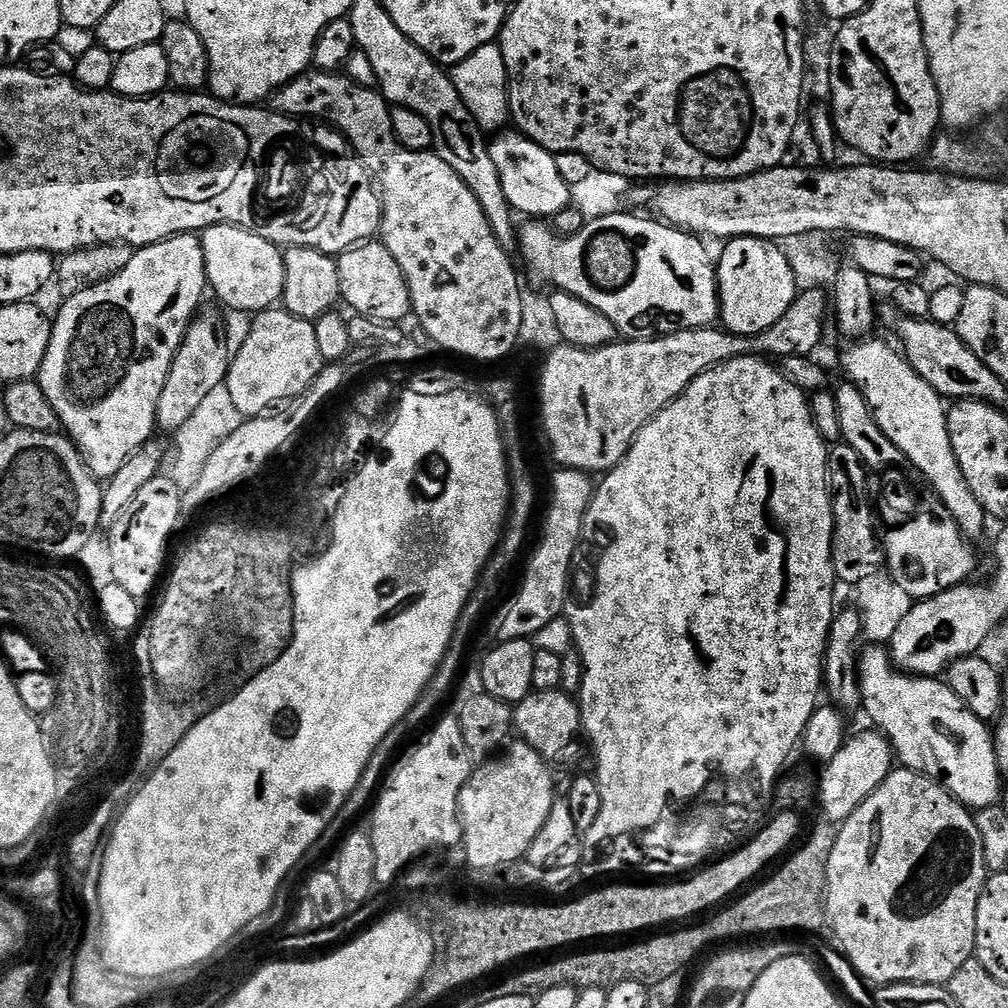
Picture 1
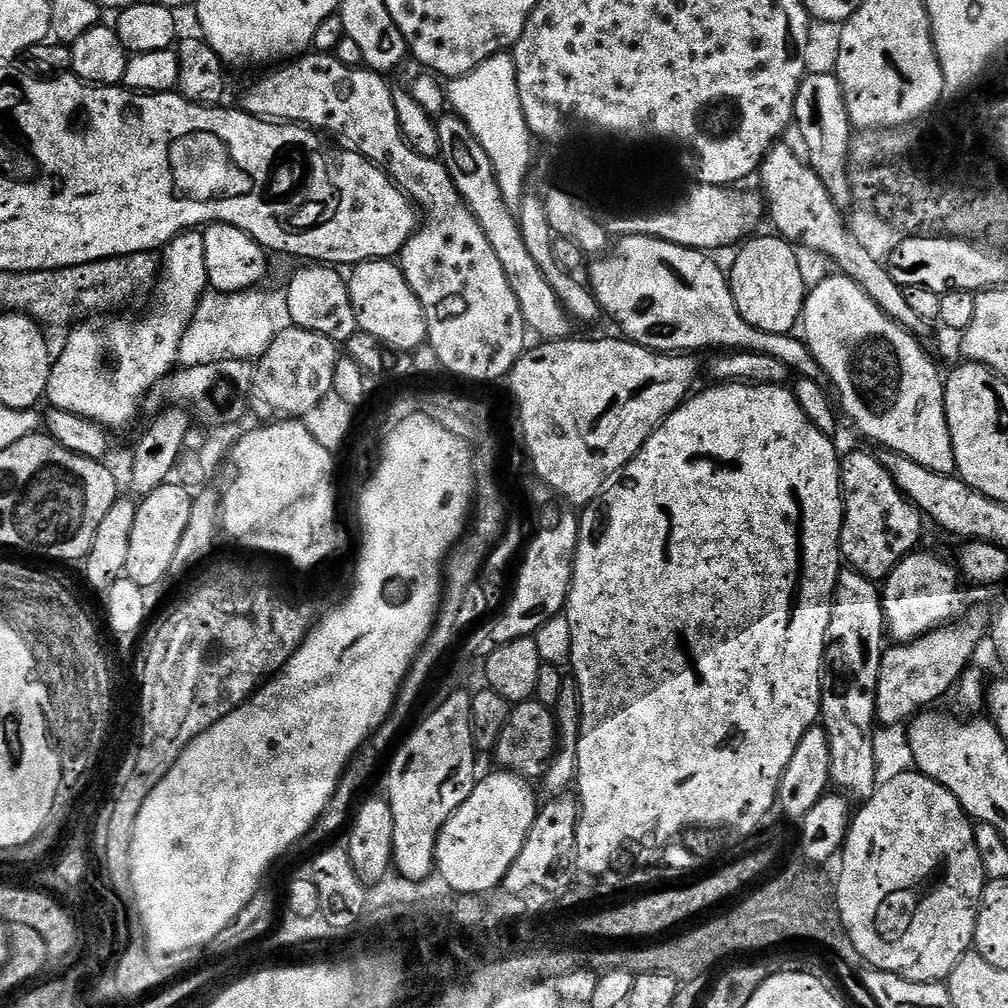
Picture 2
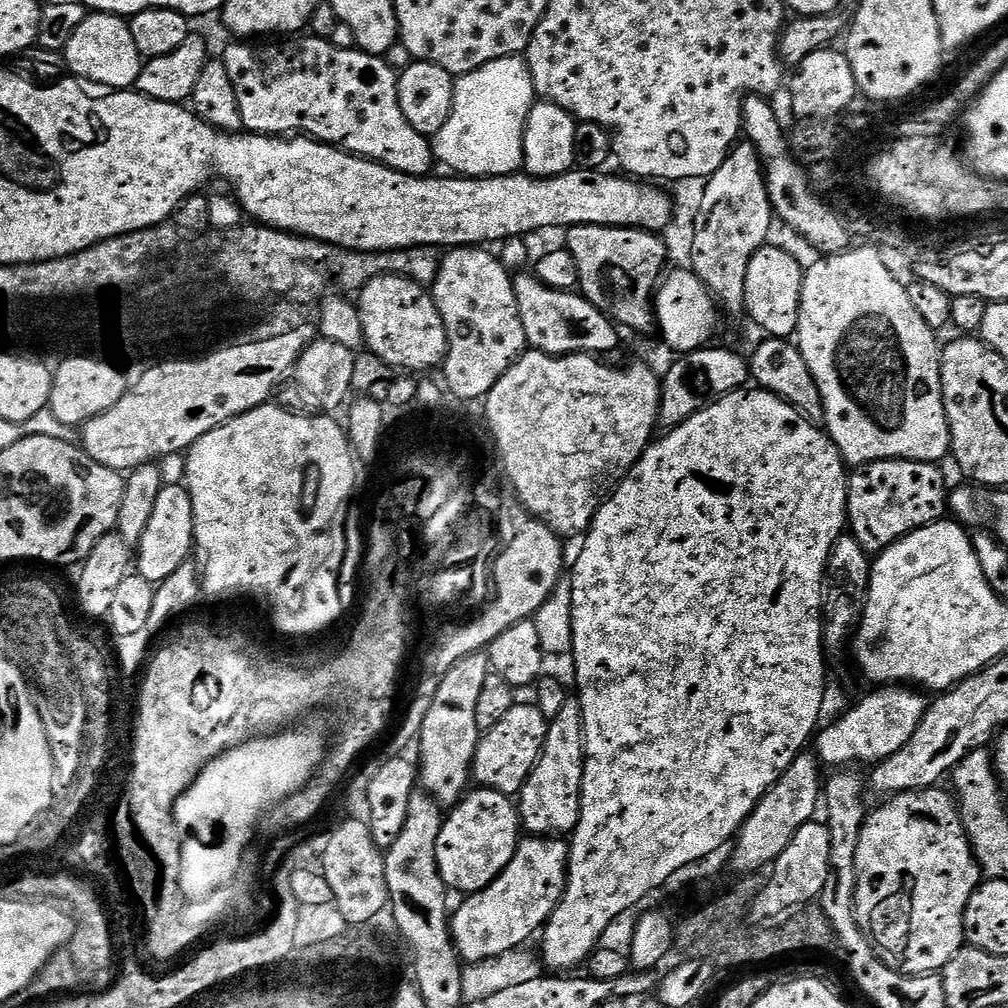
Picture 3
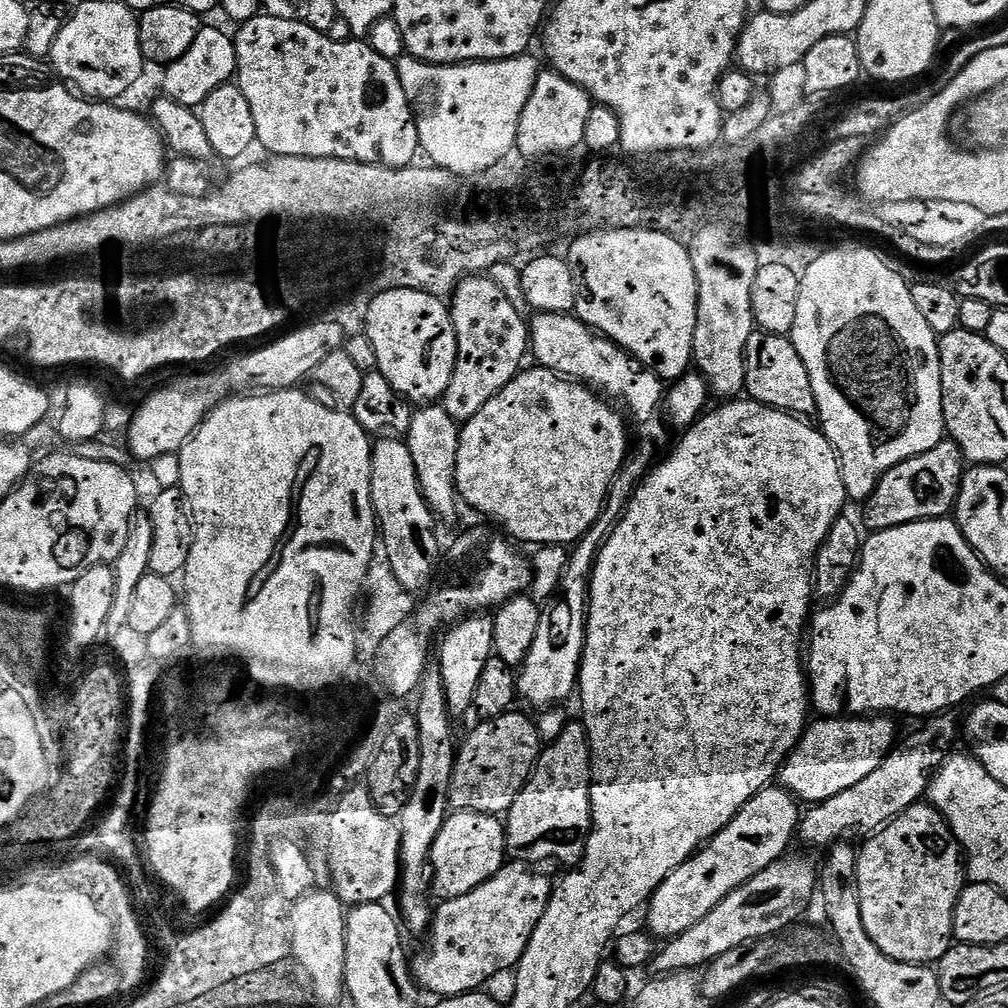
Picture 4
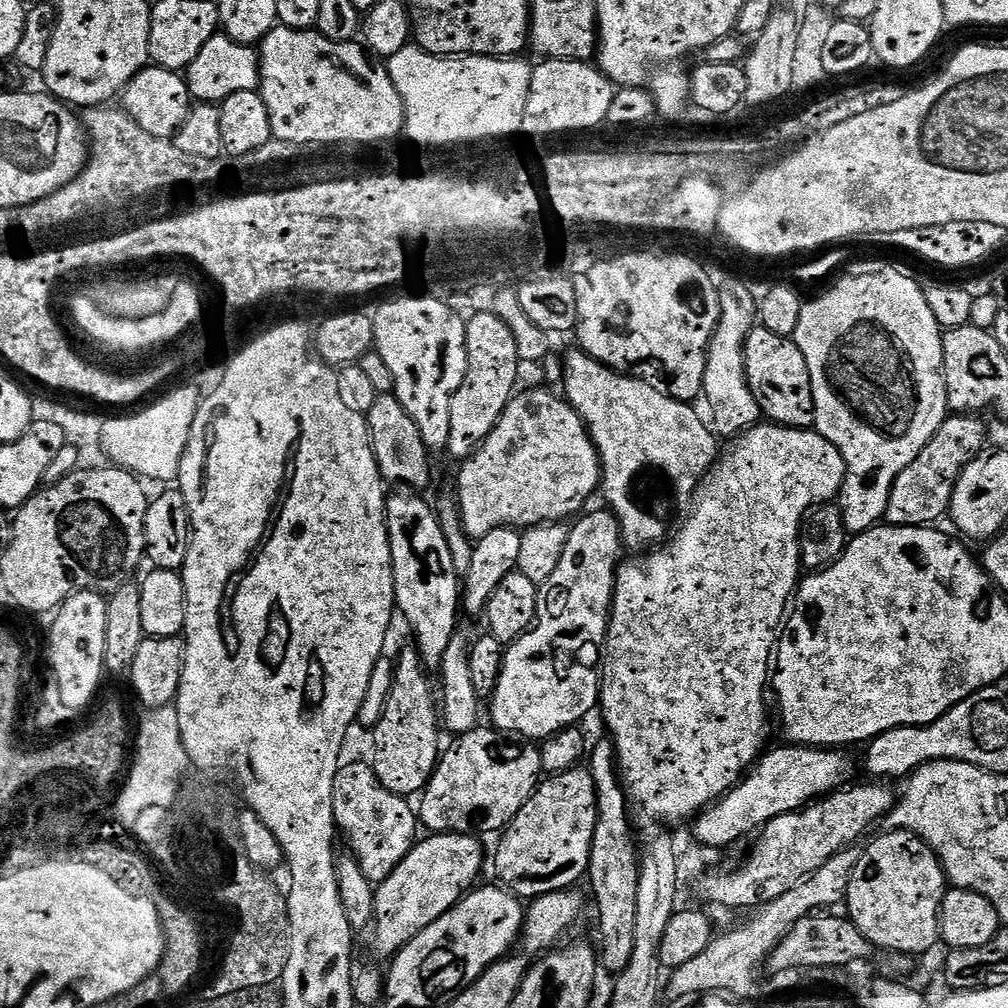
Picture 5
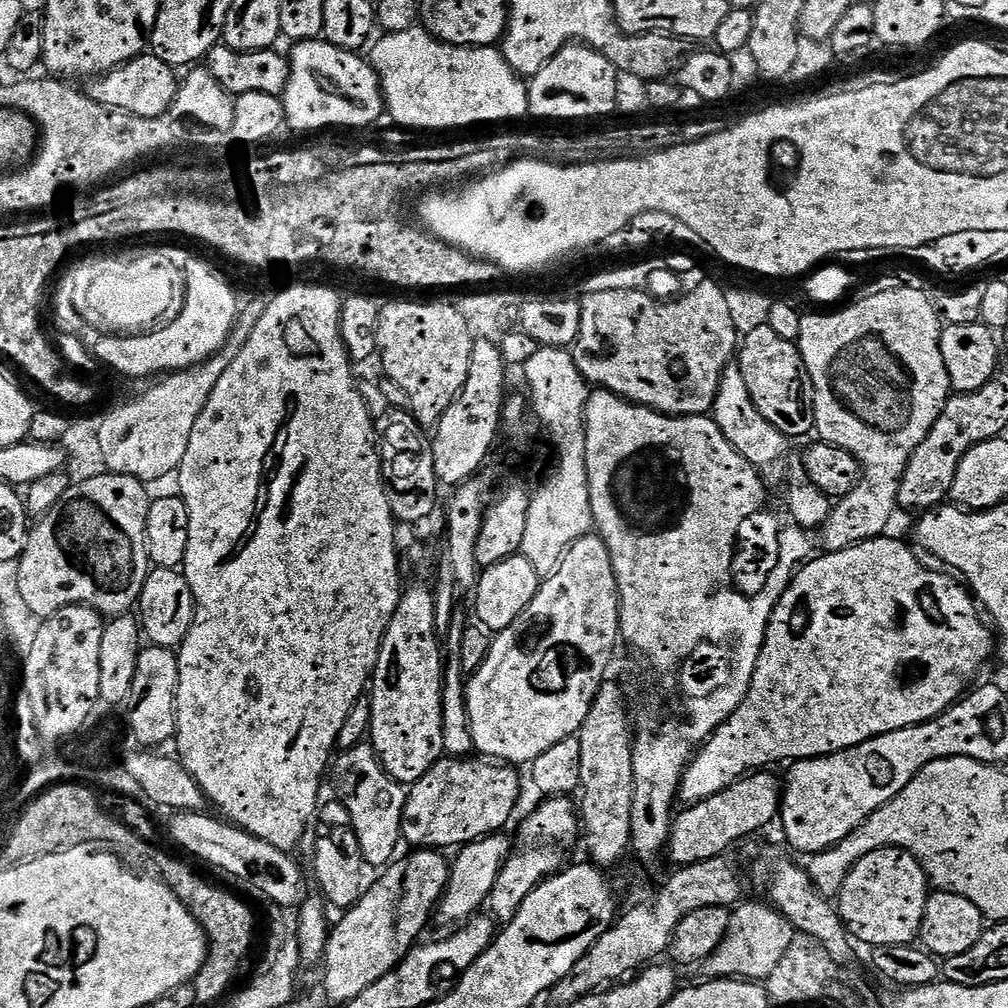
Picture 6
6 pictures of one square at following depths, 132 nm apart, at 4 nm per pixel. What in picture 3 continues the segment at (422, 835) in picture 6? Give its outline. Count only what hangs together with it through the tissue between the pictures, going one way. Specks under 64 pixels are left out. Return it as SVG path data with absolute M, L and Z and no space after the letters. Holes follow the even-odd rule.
M516 703L504 715L502 722L498 722L498 726L481 735L472 759L471 779L481 788L489 788L509 798L515 797L522 790L526 778L530 778L542 754L548 733L548 722L535 703Z

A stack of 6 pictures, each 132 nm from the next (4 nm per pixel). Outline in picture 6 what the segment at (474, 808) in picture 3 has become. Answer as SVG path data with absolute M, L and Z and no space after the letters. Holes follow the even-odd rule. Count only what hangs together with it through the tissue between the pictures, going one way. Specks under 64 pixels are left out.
M416 850L413 856L405 860L397 859L379 873L376 881L361 895L360 901L343 913L340 921L335 921L328 937L328 948L324 951L322 969L324 968L324 996L332 1004L347 1005L348 1001L358 998L366 986L378 982L388 972L393 972L400 961L412 951L421 939L420 931L434 916L448 886L449 861L443 860L436 850Z

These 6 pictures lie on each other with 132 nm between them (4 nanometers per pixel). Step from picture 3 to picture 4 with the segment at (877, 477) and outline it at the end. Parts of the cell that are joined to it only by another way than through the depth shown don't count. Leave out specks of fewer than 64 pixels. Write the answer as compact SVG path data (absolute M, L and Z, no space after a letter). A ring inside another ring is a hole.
M951 438L941 440L940 445L934 450L910 458L881 476L878 486L872 491L872 497L866 501L865 508L868 509L864 512L863 523L868 523L872 532L881 532L887 528L901 528L904 524L913 524L919 520L938 520L947 517L956 507L956 495L960 492L960 480L965 471L966 461L960 447Z

